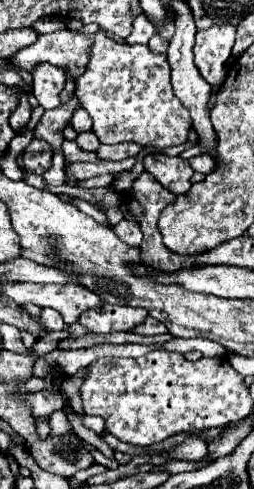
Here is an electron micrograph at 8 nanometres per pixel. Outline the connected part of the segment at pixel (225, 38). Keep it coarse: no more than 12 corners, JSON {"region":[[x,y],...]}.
{"region":[[233,26],[197,32],[195,66],[211,86],[225,78]]}

